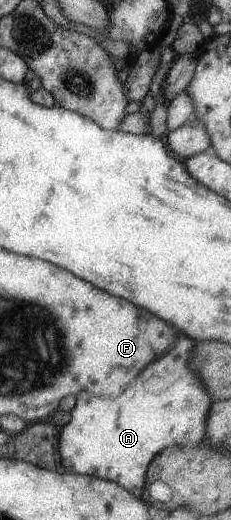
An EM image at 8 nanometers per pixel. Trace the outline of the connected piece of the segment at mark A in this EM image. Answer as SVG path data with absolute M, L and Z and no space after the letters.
M177 332L176 339L168 351L145 366L139 374L135 375L135 380L129 384L127 390L122 390L121 394L112 399L103 400L95 396L91 398L89 392L79 392L77 402L69 412L69 421L57 429L59 430L57 448L62 464L61 469L67 468L68 473L75 472L89 474L95 478L105 478L120 484L133 496L142 496L146 468L160 450L171 444L194 447L203 443L206 410L213 400L200 384L193 369L188 366L188 356L194 342L185 333Z

